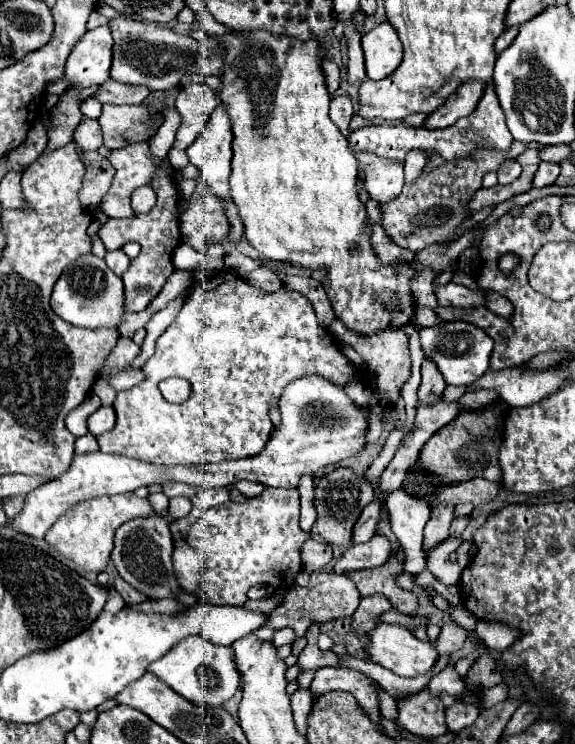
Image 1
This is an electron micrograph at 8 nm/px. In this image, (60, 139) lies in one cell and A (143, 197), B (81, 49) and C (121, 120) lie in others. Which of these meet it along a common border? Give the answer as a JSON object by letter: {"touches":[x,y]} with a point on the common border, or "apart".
{"A":"apart","B":{"touches":[69,89]},"C":"apart"}

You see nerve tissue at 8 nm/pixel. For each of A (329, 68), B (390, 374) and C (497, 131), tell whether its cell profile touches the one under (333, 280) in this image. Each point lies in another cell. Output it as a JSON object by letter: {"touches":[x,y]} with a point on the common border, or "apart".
{"A":{"touches":[323,76]},"B":{"touches":[362,333]},"C":{"touches":[348,144]}}

